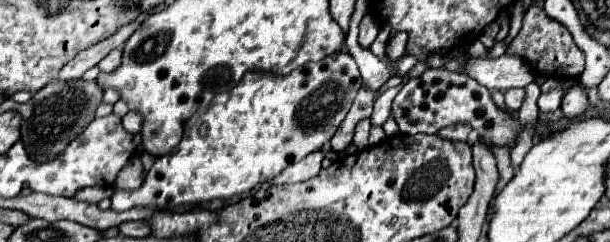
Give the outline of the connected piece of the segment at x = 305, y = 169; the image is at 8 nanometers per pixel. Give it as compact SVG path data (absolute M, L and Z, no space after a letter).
M324 148L322 150L316 150L312 152L308 158L288 166L286 170L282 170L280 176L274 176L272 180L266 180L264 184L268 186L276 186L276 184L284 184L284 182L304 182L312 176L317 176L320 172L320 162L324 158Z

